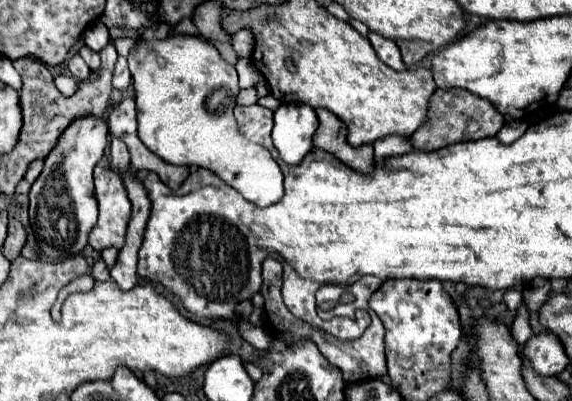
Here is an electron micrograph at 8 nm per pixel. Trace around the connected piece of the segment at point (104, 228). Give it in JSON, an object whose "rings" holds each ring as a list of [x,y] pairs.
{"rings":[[[103,165],[95,167],[95,197],[99,201],[99,221],[89,233],[89,245],[97,251],[103,251],[107,247],[121,249],[125,243],[129,219],[131,219],[131,201],[127,197],[123,179],[111,167],[103,167]]]}

